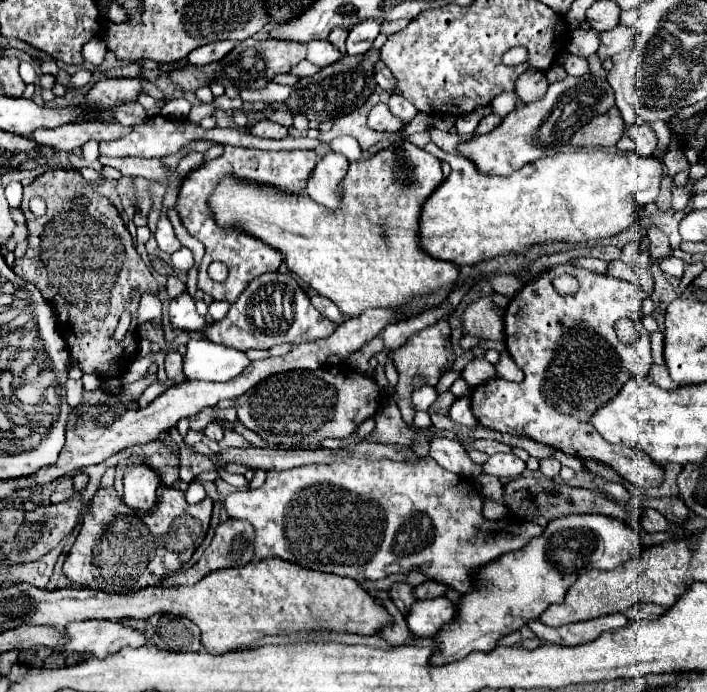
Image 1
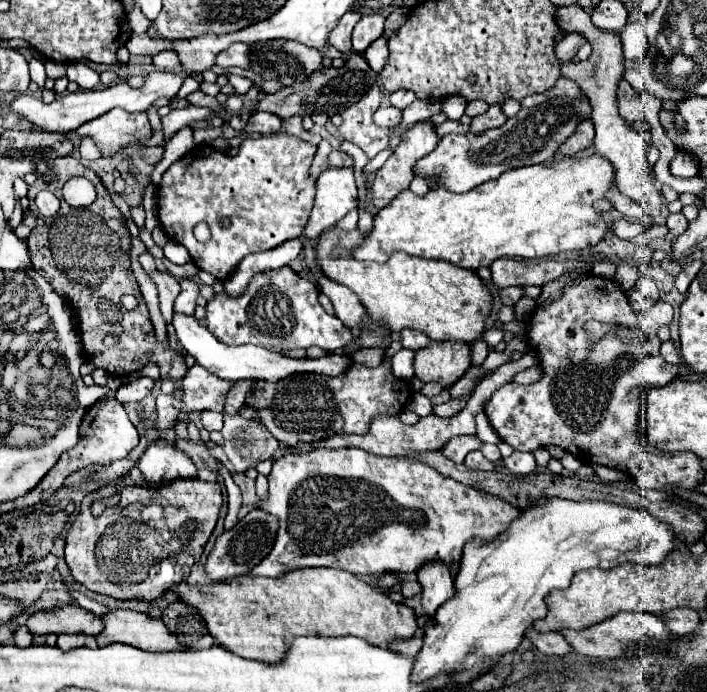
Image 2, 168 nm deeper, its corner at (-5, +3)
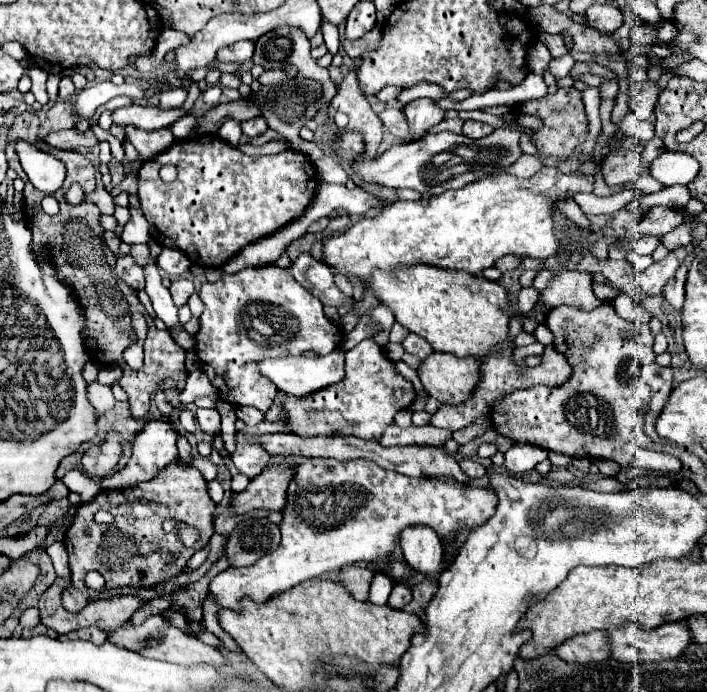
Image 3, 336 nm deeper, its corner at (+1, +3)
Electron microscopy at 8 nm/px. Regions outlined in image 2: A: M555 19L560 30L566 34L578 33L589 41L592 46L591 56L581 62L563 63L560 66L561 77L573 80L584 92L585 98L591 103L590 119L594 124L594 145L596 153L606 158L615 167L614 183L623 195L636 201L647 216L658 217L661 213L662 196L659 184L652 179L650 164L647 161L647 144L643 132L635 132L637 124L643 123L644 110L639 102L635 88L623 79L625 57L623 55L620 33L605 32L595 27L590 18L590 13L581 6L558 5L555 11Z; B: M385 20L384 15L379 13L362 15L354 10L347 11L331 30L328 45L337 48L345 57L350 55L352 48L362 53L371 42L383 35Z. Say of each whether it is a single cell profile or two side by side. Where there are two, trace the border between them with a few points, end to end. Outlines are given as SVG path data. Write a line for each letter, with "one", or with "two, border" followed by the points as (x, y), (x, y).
A: two, border (622, 78), (617, 84), (617, 109), (618, 113), (634, 127)
B: two, border (362, 15), (352, 28), (352, 47)

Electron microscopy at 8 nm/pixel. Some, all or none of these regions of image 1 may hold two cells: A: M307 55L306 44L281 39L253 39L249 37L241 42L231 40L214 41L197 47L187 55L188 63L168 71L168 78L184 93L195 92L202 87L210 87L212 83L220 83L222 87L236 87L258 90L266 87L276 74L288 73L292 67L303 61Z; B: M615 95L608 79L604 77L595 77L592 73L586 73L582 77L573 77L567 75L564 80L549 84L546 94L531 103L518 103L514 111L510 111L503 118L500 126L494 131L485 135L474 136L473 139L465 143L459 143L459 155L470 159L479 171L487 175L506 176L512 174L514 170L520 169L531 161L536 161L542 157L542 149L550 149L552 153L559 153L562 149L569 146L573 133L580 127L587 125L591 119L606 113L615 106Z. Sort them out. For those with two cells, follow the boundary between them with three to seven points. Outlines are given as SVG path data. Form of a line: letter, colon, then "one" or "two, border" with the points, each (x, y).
A: two, border (237, 42), (232, 50), (216, 61), (204, 65), (188, 62)
B: one

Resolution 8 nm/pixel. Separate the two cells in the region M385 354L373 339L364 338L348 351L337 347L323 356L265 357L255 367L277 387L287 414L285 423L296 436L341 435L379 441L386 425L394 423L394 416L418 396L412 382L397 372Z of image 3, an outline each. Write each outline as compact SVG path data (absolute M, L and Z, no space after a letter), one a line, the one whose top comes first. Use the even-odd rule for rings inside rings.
M364 338L355 348L346 351L345 377L341 382L321 388L318 392L309 393L303 397L278 391L283 410L287 414L285 423L291 428L291 433L302 436L302 438L341 435L379 441L386 425L394 423L394 416L399 411L409 408L418 396L412 382L397 372L395 363L389 360L385 354L384 349L373 342L373 339Z
M337 347L333 352L323 356L305 356L288 354L284 357L265 357L259 360L255 367L261 376L270 383L292 396L303 397L306 394L318 392L321 388L341 382L345 377L346 351Z

